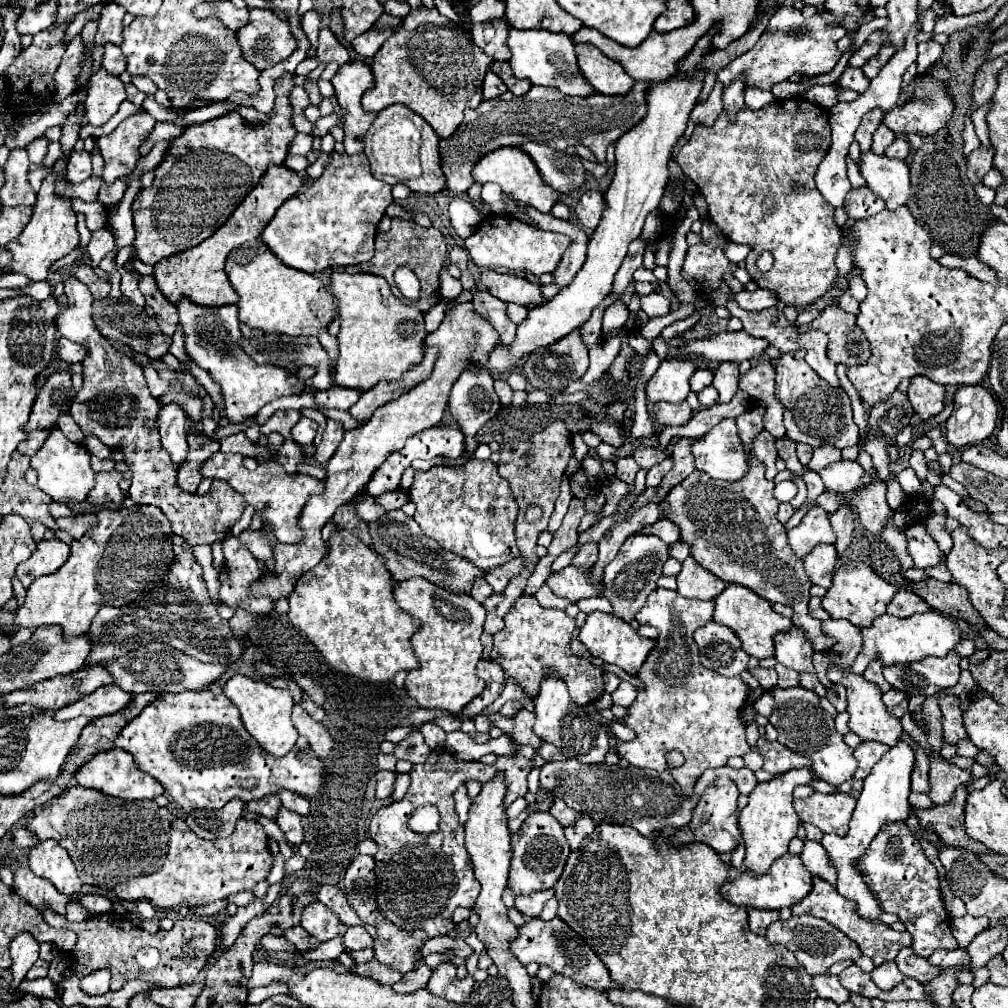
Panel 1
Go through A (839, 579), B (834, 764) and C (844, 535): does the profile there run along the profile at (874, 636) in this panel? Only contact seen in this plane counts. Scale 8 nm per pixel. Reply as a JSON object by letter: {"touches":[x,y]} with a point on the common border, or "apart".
{"A":{"touches":[873,620]},"B":"apart","C":"apart"}

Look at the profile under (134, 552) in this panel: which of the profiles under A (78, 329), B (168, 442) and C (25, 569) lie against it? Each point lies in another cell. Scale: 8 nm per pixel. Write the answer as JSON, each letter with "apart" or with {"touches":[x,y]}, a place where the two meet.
{"A":{"touches":[163,514]},"B":"apart","C":{"touches":[54,570]}}

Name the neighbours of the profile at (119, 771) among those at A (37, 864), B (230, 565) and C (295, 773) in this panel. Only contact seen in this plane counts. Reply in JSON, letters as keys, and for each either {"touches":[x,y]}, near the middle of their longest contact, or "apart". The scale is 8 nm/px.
{"A":"apart","B":"apart","C":{"touches":[141,769]}}

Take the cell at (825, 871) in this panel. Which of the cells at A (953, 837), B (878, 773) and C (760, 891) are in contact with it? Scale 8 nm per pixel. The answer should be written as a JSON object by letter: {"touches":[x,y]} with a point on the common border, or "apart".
{"A":"apart","B":{"touches":[830,861]},"C":{"touches":[805,866]}}

